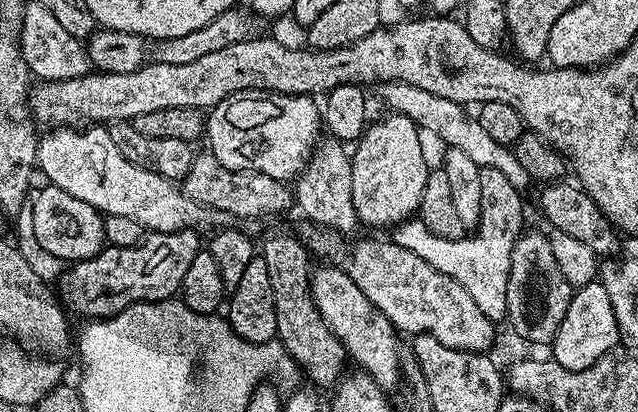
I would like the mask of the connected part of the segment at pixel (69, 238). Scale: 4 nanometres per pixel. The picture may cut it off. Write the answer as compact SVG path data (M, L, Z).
M51 184L45 185L45 187L45 190L40 190L37 192L37 194L35 191L34 197L30 202L30 210L32 206L32 234L34 237L36 237L35 245L39 247L39 249L43 250L44 253L52 254L55 258L61 259L68 264L71 264L73 262L81 262L82 260L86 260L87 258L93 258L95 254L100 253L100 251L103 250L106 245L104 240L105 215L101 214L100 211L94 209L94 207L88 204L86 200L80 200L78 196L72 196L70 192L64 192L62 188L58 188L57 186L53 186Z

